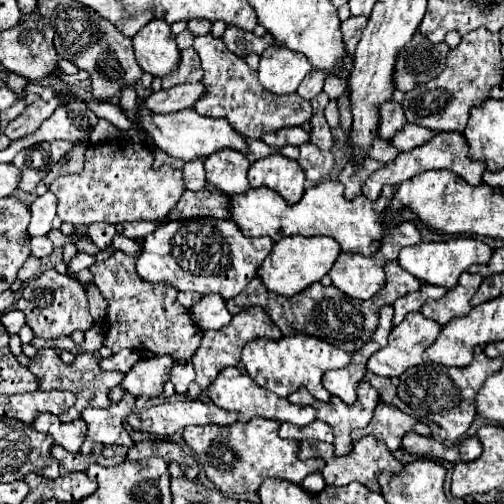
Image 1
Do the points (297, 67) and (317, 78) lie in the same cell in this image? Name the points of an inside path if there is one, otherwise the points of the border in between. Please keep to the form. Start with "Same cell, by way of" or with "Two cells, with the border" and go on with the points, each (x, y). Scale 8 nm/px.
Two cells, with the border (296, 93), (297, 88), (299, 88), (301, 82), (303, 81), (303, 78), (305, 78), (305, 76), (309, 74), (309, 72), (312, 72), (314, 70)

